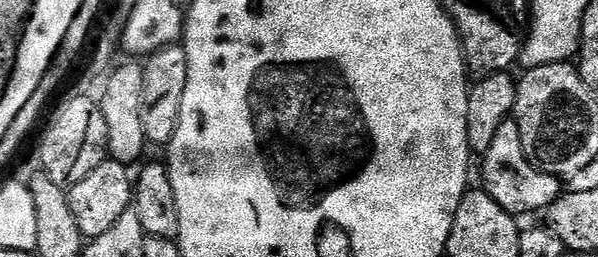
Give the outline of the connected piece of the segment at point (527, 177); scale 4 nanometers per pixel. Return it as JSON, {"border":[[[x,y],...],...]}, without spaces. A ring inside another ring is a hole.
{"border":[[[513,118],[504,121],[500,130],[496,132],[496,138],[492,145],[488,145],[485,155],[481,156],[482,183],[481,190],[487,191],[505,211],[515,217],[522,217],[525,211],[545,212],[564,193],[563,180],[557,175],[549,175],[538,171],[526,161],[522,142],[516,138],[516,128]]]}

